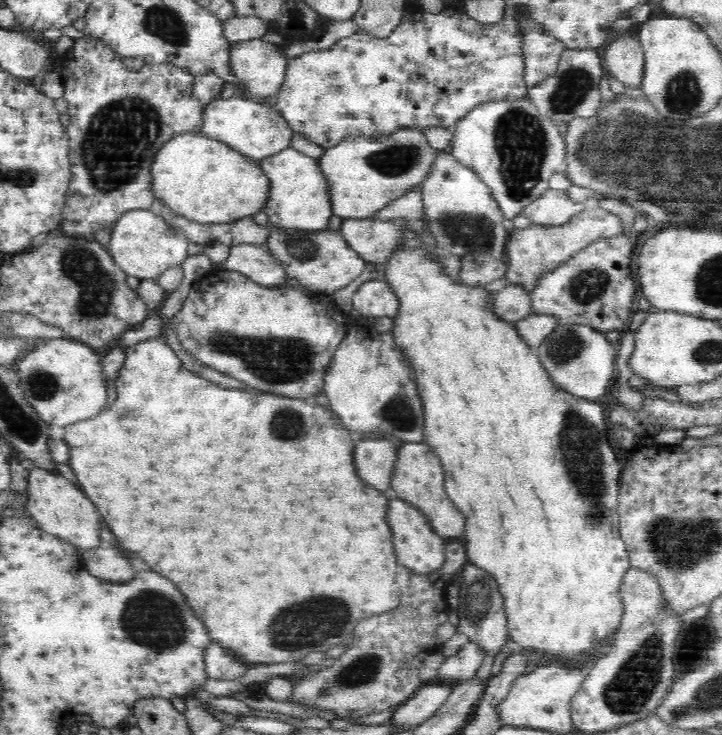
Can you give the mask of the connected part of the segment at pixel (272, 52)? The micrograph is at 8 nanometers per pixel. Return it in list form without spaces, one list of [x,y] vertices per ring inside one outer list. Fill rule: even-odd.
[[[260,38],[230,45],[230,62],[234,75],[246,86],[247,92],[255,98],[276,98],[284,85],[288,66],[288,58],[280,51],[280,47]]]

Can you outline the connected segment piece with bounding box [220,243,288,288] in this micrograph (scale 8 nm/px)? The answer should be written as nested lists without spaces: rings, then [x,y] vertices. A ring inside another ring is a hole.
[[[263,245],[229,247],[228,258],[220,265],[228,271],[245,274],[252,282],[268,288],[286,283],[287,272]]]

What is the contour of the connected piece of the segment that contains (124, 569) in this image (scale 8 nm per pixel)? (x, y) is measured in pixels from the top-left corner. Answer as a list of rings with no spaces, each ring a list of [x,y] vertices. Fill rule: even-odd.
[[[102,545],[80,554],[86,572],[100,581],[122,585],[132,581],[138,574],[132,568],[132,564],[126,558],[122,558],[116,550],[112,550],[112,547]]]

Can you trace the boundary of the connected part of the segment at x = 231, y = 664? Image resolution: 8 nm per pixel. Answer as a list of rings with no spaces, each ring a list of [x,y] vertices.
[[[208,643],[203,646],[204,672],[208,678],[218,680],[234,680],[252,667],[238,661],[228,650],[216,643]]]

